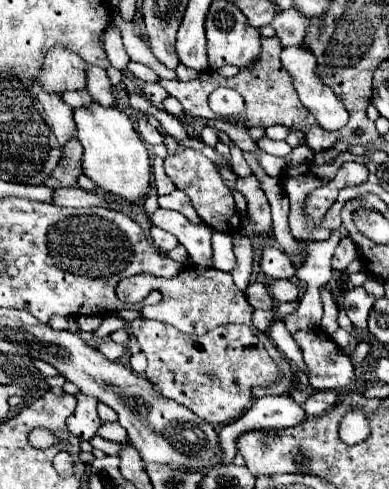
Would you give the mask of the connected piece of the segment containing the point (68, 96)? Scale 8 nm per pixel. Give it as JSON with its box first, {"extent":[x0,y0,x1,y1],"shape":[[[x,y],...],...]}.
{"extent":[60,91,92,109],"shape":[[[86,91],[64,93],[64,95],[60,95],[60,97],[62,97],[62,101],[64,101],[68,107],[72,107],[72,109],[76,109],[76,107],[84,107],[84,105],[92,103],[92,97],[90,97]]]}

